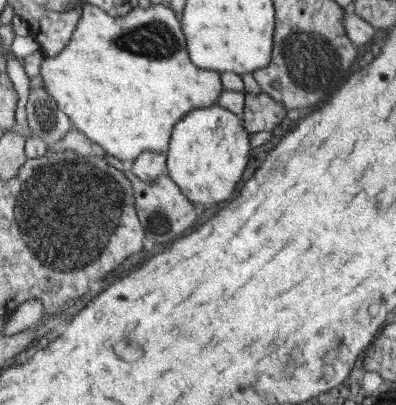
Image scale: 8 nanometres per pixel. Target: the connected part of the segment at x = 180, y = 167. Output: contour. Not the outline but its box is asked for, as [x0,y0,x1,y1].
[165,104,250,210]

